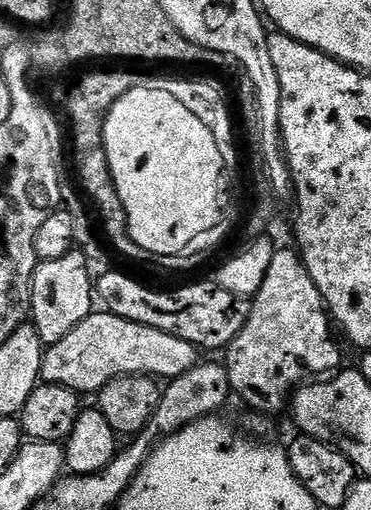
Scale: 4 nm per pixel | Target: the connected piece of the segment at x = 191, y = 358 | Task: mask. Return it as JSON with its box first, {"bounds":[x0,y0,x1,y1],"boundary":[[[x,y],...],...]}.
{"bounds":[42,312,200,396],"boundary":[[[92,312],[64,340],[45,347],[42,355],[42,382],[51,382],[64,388],[72,388],[80,396],[97,395],[99,390],[117,378],[133,378],[135,376],[149,376],[155,380],[169,380],[188,372],[188,368],[197,366],[200,361],[200,351],[188,340],[180,340],[168,332],[160,332],[156,328],[148,328],[139,322],[124,320],[115,314]]]}

